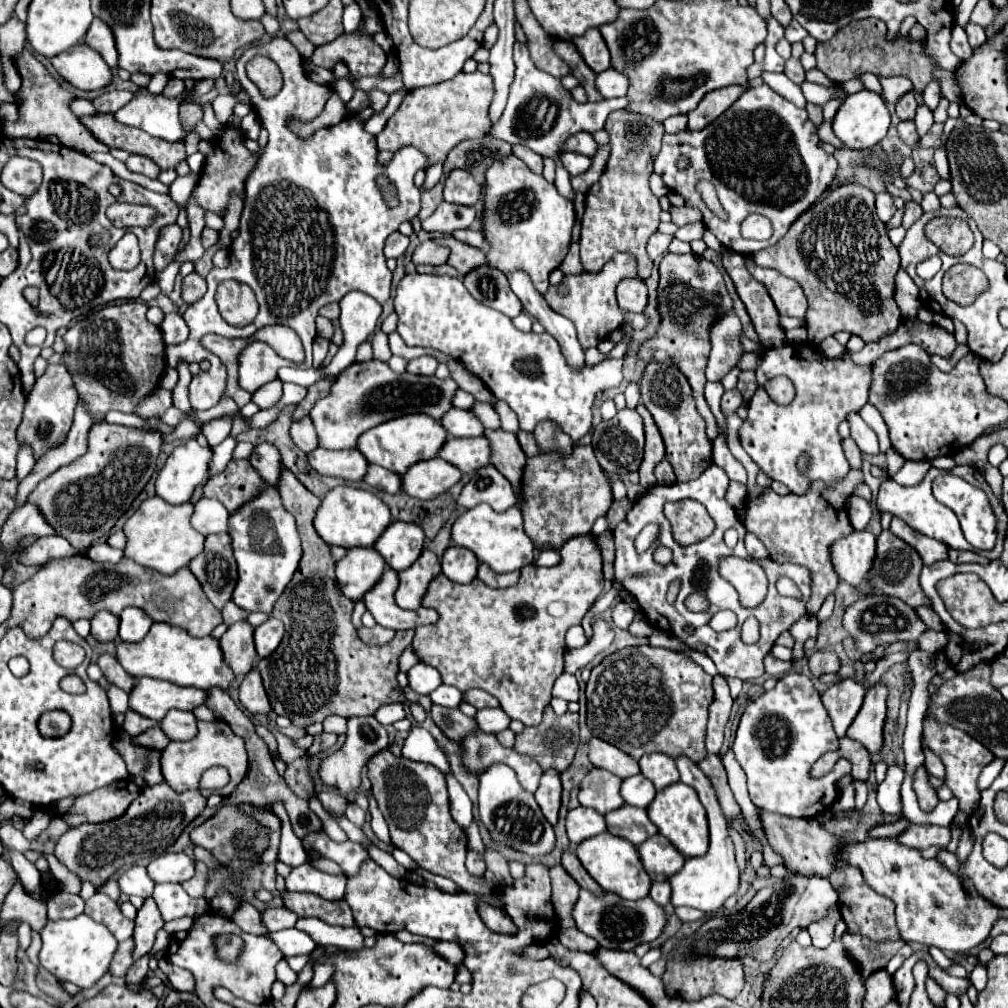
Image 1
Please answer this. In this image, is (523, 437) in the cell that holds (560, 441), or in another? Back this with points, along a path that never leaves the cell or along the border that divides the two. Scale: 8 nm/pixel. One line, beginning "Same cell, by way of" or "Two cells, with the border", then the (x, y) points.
Two cells, with the border (533, 432), (536, 442), (538, 443), (538, 446), (540, 446), (540, 448), (542, 449), (542, 453)

